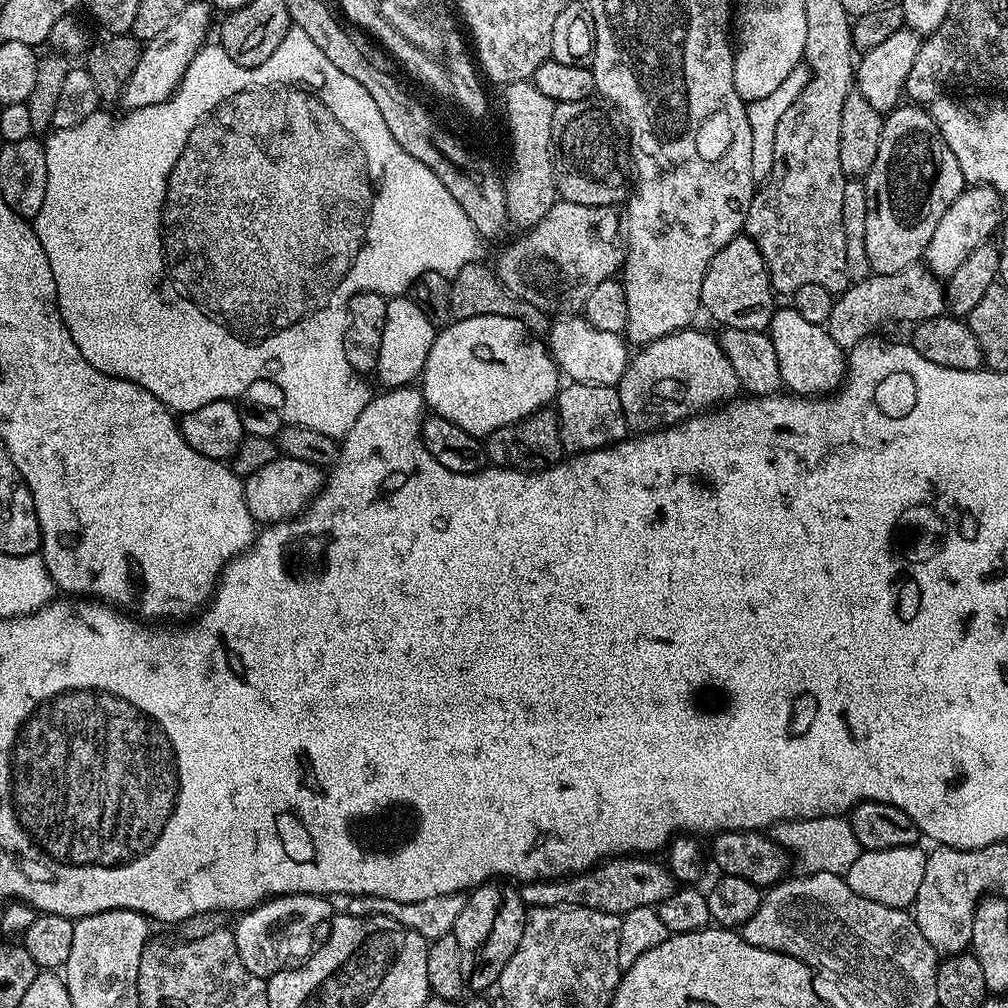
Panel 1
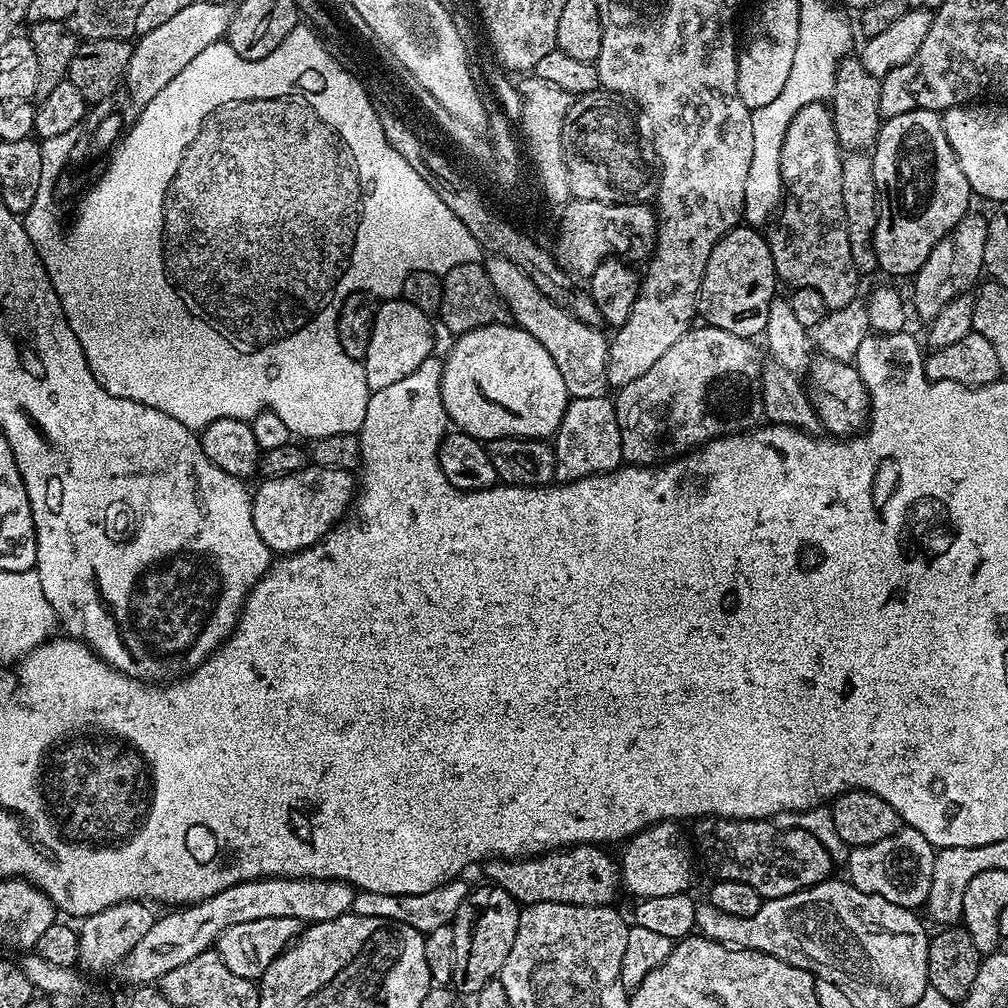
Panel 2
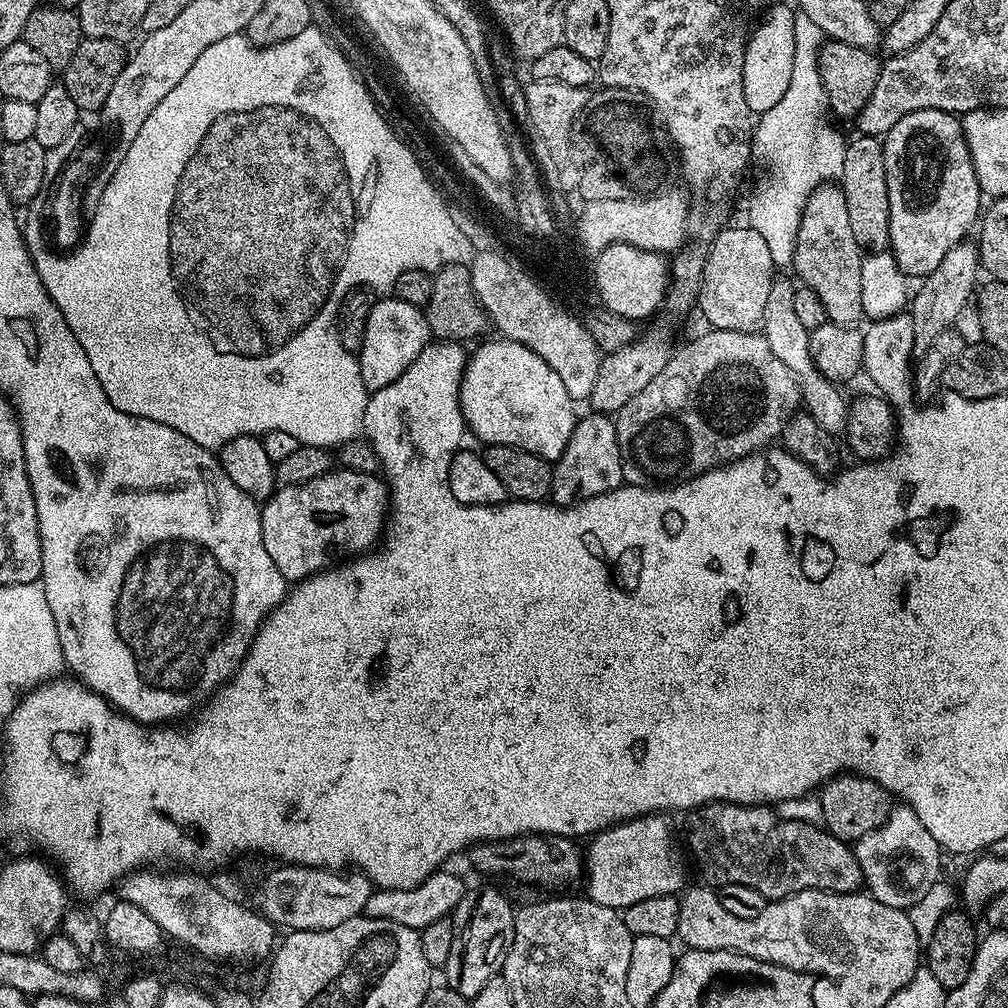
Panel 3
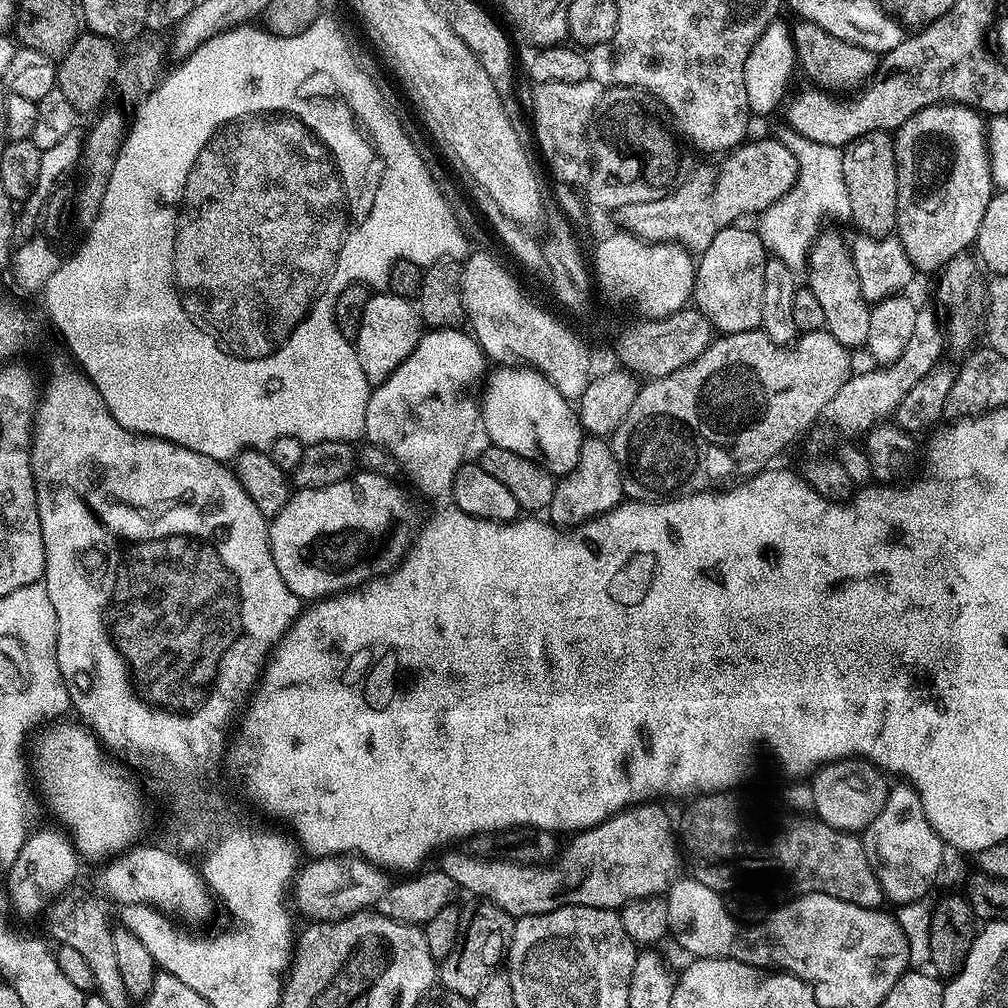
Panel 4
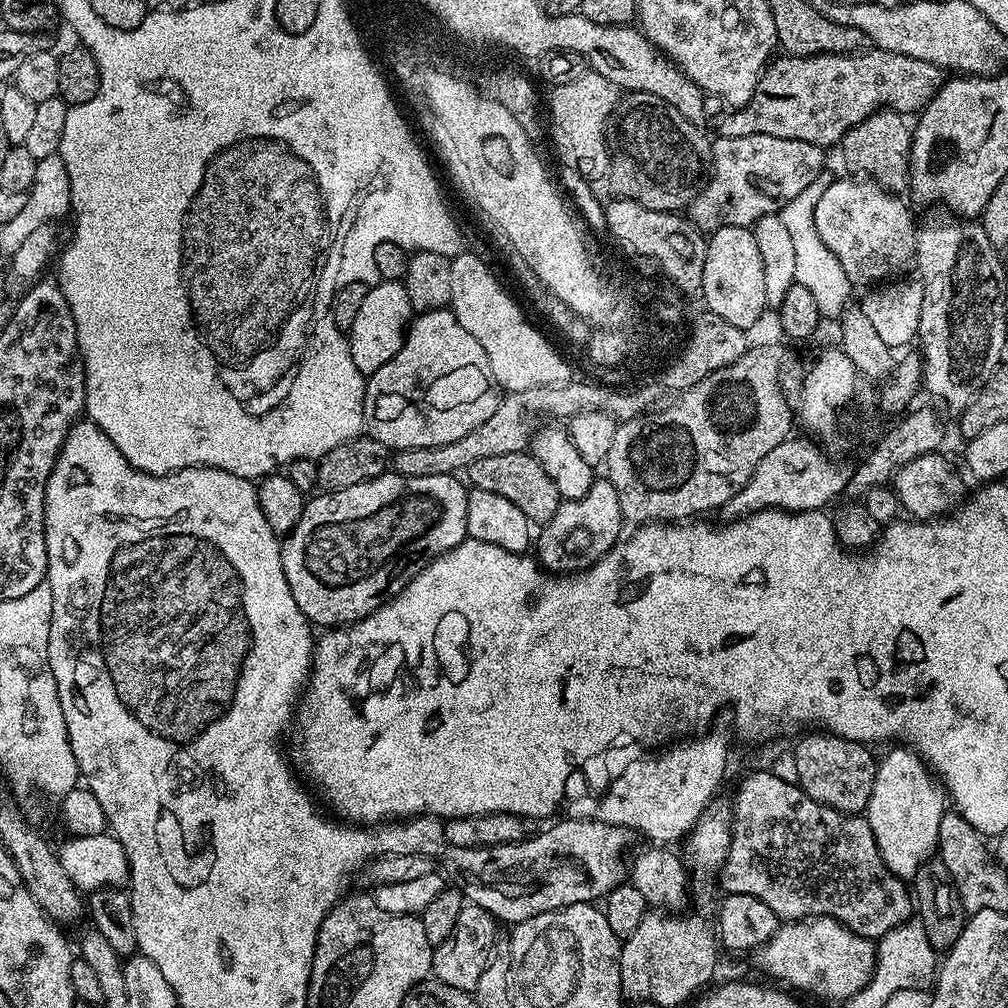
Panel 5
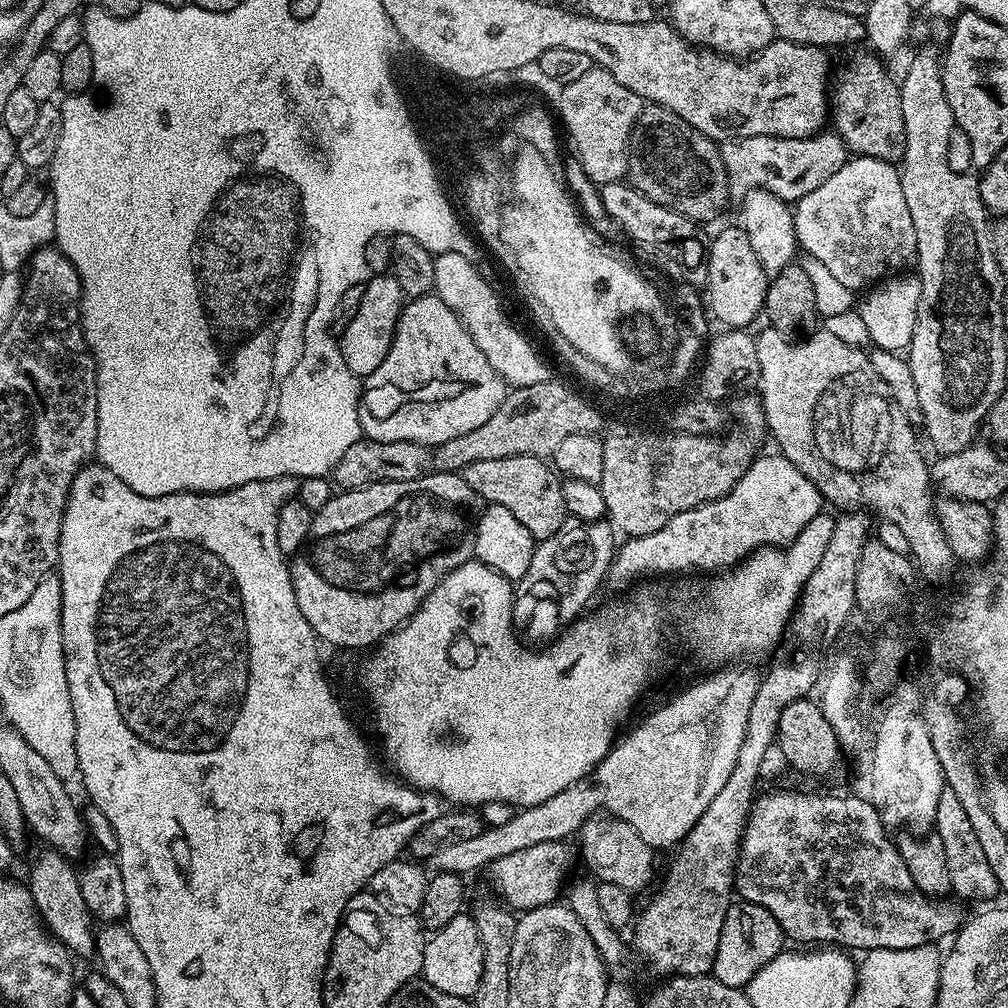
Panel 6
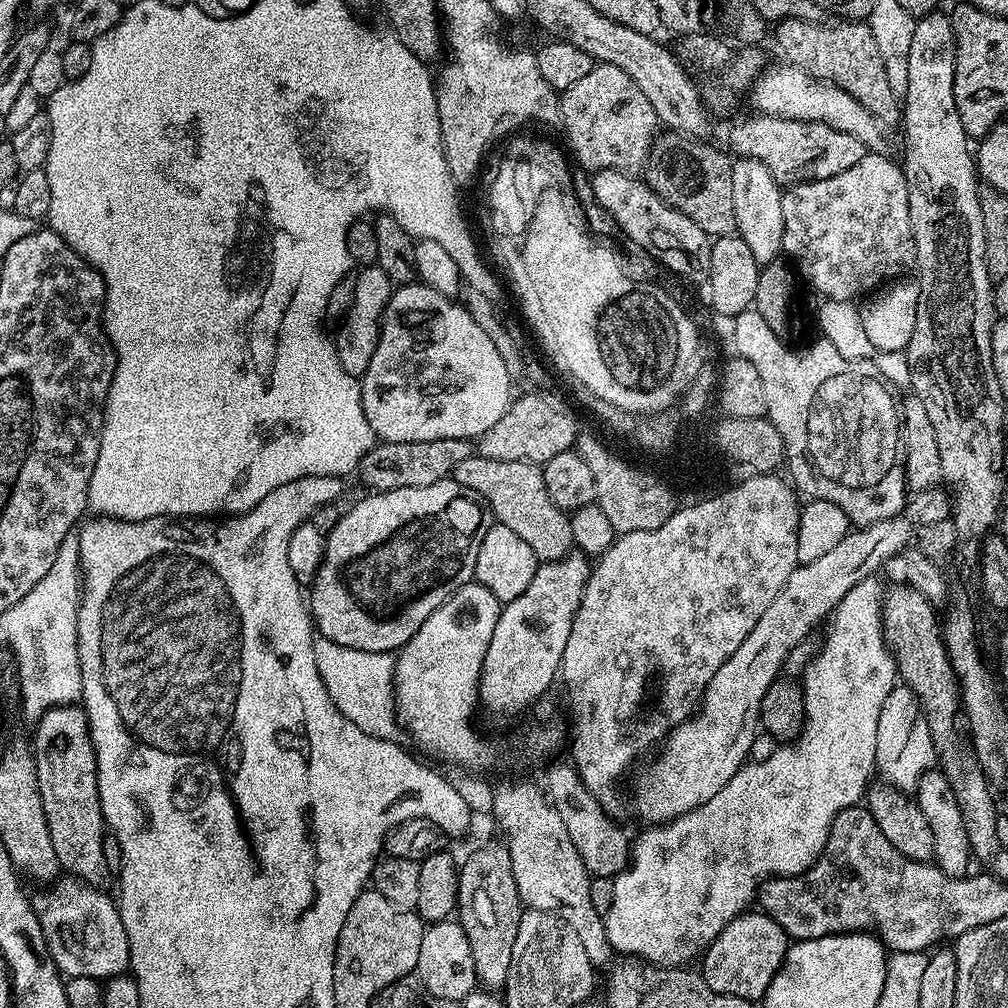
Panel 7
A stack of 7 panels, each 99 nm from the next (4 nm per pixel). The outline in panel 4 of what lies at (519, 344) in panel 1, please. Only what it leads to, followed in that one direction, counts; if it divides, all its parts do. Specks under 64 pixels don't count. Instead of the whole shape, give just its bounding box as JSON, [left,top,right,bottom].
[482,366,586,478]

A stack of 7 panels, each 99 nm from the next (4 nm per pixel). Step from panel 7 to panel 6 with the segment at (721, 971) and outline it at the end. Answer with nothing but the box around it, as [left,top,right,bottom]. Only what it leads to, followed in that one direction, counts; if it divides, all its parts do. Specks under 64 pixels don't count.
[711,900,786,988]

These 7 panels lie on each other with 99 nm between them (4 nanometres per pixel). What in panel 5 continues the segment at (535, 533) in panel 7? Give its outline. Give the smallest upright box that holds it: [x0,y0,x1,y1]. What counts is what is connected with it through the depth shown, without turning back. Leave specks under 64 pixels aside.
[466,451,562,526]

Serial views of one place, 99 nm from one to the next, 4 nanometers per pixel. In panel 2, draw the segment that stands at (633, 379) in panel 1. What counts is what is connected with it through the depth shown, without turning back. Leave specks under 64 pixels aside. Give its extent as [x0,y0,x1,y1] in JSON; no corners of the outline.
[614,326,764,466]

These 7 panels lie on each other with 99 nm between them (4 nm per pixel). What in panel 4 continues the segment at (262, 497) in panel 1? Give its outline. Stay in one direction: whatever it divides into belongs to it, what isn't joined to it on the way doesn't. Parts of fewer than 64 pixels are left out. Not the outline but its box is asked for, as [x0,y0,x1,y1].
[268,470,418,602]

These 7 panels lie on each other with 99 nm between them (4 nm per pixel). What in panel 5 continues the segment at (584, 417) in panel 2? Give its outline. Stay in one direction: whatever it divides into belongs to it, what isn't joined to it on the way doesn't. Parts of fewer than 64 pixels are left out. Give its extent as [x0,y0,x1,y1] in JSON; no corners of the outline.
[534,478,624,574]

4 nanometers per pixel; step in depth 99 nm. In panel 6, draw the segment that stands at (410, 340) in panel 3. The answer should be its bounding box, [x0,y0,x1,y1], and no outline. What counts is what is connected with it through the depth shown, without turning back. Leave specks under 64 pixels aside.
[338,273,404,378]

